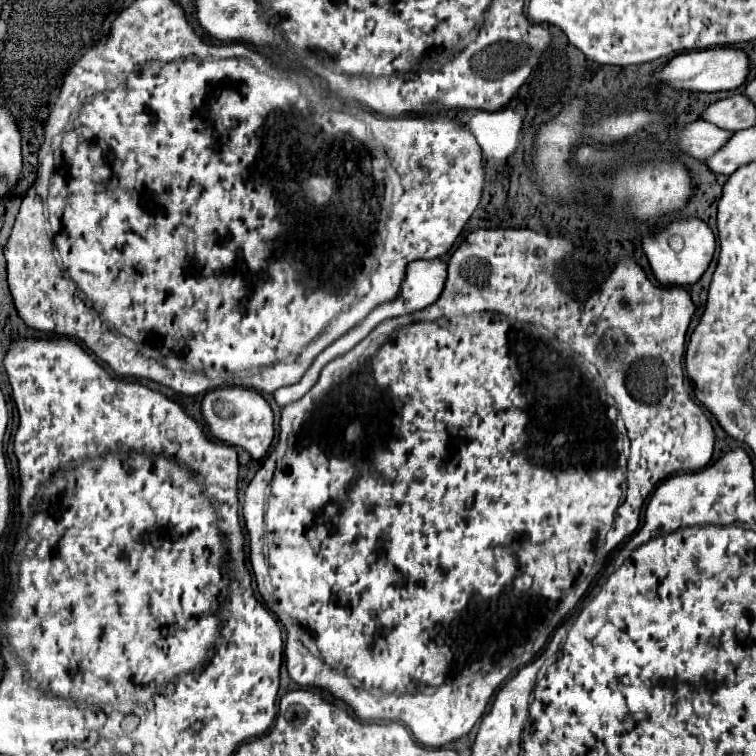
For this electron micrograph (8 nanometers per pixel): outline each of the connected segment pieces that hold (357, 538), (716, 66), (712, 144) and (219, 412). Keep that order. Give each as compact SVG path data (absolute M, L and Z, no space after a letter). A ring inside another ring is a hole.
M498 228L470 232L448 262L448 280L434 306L412 314L412 324L400 328L396 336L392 336L392 320L376 326L356 348L342 358L332 360L322 370L312 396L306 394L302 400L282 408L280 440L244 494L242 514L249 535L249 559L258 592L286 628L286 664L290 678L303 689L319 690L325 700L337 703L356 720L369 720L366 724L404 722L424 746L444 746L468 734L484 714L496 688L500 688L514 668L528 664L534 654L544 648L546 642L534 642L538 636L542 640L550 638L554 628L558 628L566 614L564 601L570 601L570 608L574 608L602 571L606 556L636 532L642 504L660 480L678 472L702 470L712 458L714 428L704 410L684 388L682 374L684 338L694 314L690 294L676 286L654 286L634 260L620 258L610 276L586 300L578 300L564 294L554 278L556 266L566 260L572 250L574 246L568 240L550 238L532 230ZM432 312L436 312L436 320L428 320ZM602 396L614 398L626 428L616 428L608 418L608 406ZM598 406L602 406L602 420L598 420L598 428L588 428L588 414L598 414ZM580 408L588 408L588 414L580 414ZM654 428L666 428L664 446L656 444L656 436L662 432L656 432ZM628 438L630 458L616 456L620 468L627 468L625 492L620 492L620 476L612 476L612 440L616 440L616 452L628 454ZM462 648L466 658L468 652L472 652L470 656L479 659L461 667L457 675L454 664L462 658Z
M708 48L698 52L686 52L674 56L662 70L654 74L656 80L670 84L678 90L694 90L694 92L720 92L720 90L736 90L748 78L748 54L738 48Z
M696 120L694 124L682 130L678 150L706 162L706 158L716 154L730 138L732 138L732 132L724 132L722 128L716 128L706 120Z
M226 386L212 390L202 400L202 416L212 436L220 442L244 448L254 460L262 460L266 456L274 438L274 414L260 392L242 386Z

